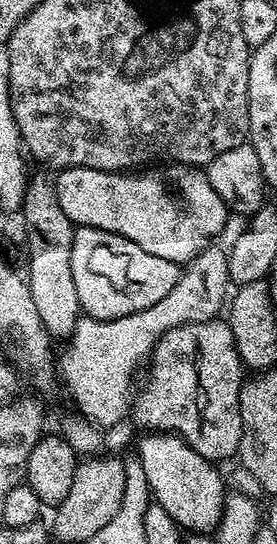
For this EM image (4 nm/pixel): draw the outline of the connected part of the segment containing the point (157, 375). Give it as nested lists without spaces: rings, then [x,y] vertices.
[[[214,318],[205,323],[187,323],[170,329],[152,350],[148,380],[144,388],[135,392],[130,408],[133,419],[148,433],[171,433],[180,436],[190,449],[213,461],[228,459],[237,454],[242,441],[242,413],[240,412],[240,385],[242,364],[234,349],[234,333],[227,322]]]

